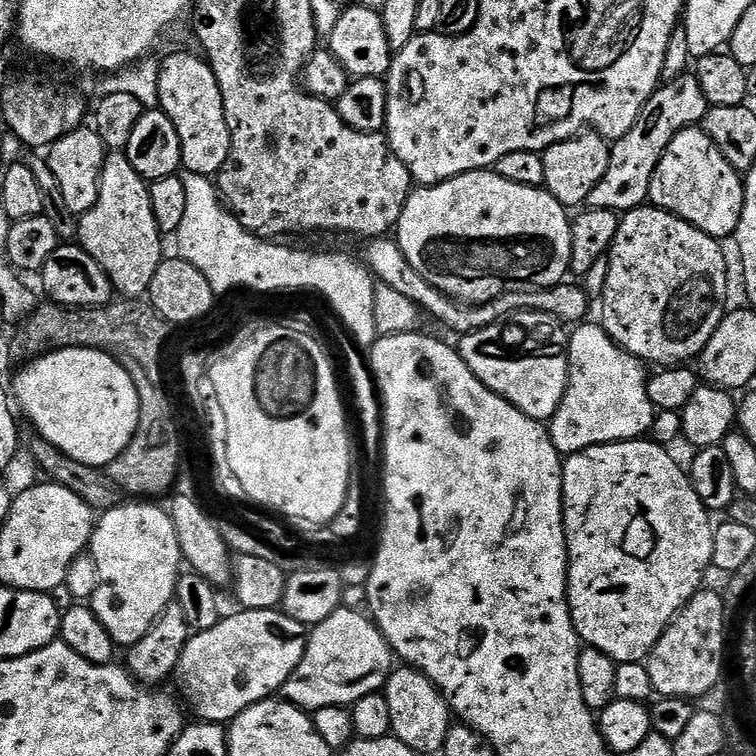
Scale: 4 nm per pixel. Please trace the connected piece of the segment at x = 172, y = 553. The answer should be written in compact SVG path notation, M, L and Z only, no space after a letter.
M127 502L103 513L92 529L90 553L96 563L96 576L100 585L92 596L90 607L92 613L106 626L106 634L114 638L118 646L131 646L138 643L154 626L154 622L173 603L176 595L176 583L182 575L182 557L178 534L174 530L174 522L167 511L159 508L156 502Z

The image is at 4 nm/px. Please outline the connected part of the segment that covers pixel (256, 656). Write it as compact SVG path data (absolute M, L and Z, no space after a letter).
M275 608L240 610L237 613L237 616L225 615L210 630L189 635L174 673L174 681L188 699L187 707L192 707L201 721L210 724L227 725L250 706L275 697L298 666L297 660L288 660L288 624L293 624L294 618Z

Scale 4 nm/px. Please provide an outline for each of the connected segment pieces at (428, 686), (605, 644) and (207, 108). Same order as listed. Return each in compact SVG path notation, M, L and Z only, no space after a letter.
M400 666L388 675L388 683L382 691L390 705L391 735L406 742L406 746L410 746L410 750L417 754L439 753L446 742L446 734L454 723L454 717L446 698L434 686L434 682L414 667Z
M641 438L590 446L581 452L571 453L563 461L564 537L568 543L568 609L581 641L589 648L602 650L602 654L606 654L617 664L625 664L626 662L638 664L647 661L658 642L658 638L662 638L662 634L668 629L672 619L686 607L694 593L701 591L707 570L712 566L712 555L714 554L713 517L698 498L689 473L685 469L683 472L679 462L668 452L671 451L665 445L657 444L651 438Z
M176 52L159 65L158 108L168 115L170 122L174 122L174 130L178 130L178 142L182 142L183 171L216 178L232 153L230 126L226 126L218 78L214 78L214 70L207 59L197 56Z

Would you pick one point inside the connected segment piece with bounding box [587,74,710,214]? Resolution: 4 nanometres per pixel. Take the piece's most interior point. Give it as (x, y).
(679, 105)

